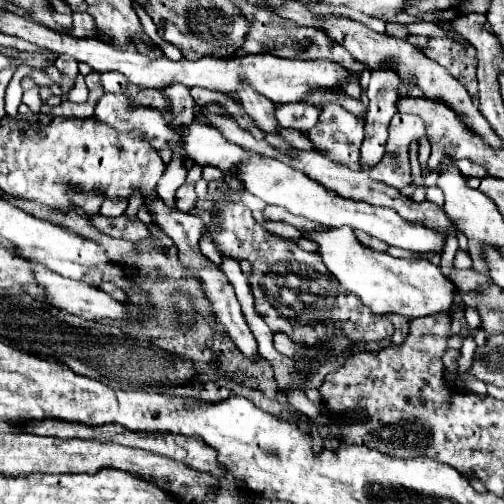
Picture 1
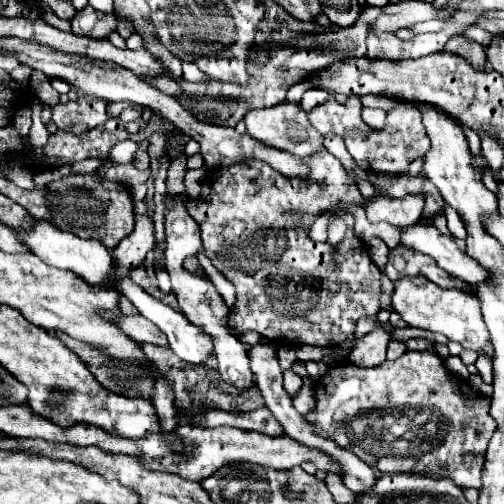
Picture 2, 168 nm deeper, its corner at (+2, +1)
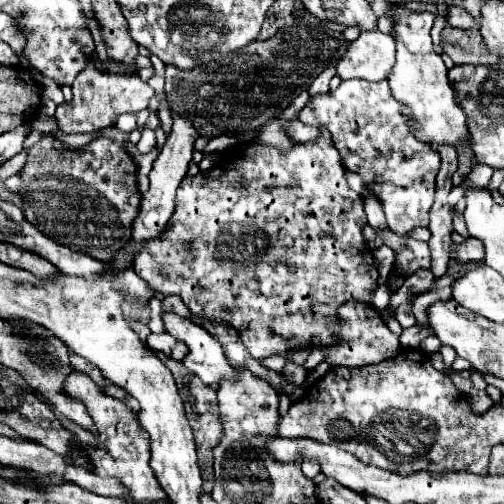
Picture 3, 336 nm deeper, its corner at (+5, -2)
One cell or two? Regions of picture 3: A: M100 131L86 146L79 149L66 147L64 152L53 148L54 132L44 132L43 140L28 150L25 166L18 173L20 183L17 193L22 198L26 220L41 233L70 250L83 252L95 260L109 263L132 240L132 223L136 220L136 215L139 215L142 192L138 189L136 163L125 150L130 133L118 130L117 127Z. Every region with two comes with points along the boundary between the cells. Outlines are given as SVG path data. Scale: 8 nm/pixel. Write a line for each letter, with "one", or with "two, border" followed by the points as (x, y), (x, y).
A: one

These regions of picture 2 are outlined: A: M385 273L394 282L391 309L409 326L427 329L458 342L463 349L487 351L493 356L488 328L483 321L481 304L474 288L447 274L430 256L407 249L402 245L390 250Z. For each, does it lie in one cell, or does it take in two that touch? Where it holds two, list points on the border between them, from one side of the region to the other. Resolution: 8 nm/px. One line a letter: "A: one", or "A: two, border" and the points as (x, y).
A: two, border (393, 280), (404, 274), (421, 273), (438, 286), (457, 287), (473, 293)

